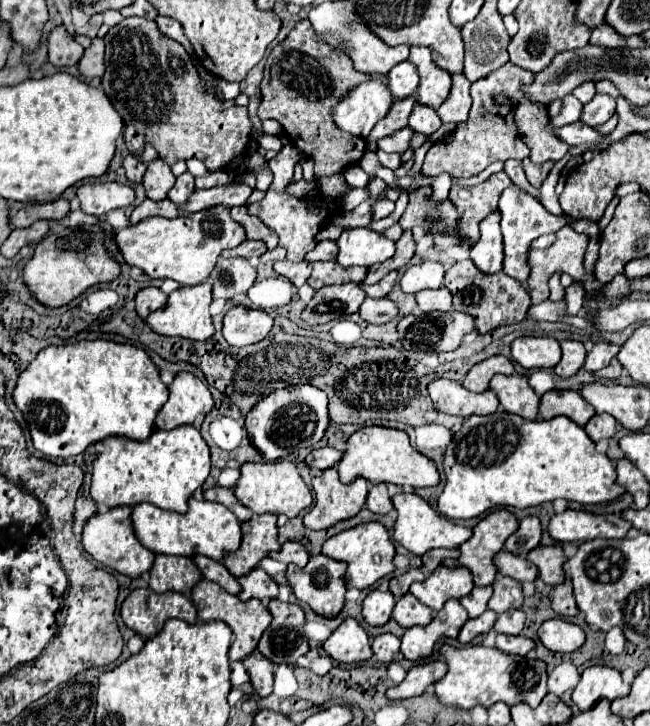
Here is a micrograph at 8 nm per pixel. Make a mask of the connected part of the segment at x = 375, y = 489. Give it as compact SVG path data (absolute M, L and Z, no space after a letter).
M379 484L379 486L371 486L369 496L367 496L367 508L375 514L389 514L393 510L391 498L387 494L387 486Z

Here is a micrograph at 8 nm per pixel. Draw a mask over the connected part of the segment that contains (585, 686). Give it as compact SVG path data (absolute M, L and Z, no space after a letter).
M591 666L581 674L581 680L573 690L573 702L579 710L589 710L599 700L623 698L629 694L629 690L631 686L623 682L617 670L607 666Z

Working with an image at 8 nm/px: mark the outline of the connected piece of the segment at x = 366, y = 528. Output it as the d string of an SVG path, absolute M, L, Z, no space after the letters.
M367 522L367 524L359 524L351 530L345 530L341 534L331 536L325 544L323 544L323 554L333 558L333 560L343 560L347 562L347 586L351 588L369 588L371 584L375 584L377 580L381 580L383 576L391 574L395 570L393 566L393 558L395 558L395 548L393 542L389 538L389 532L385 530L383 524L379 522Z

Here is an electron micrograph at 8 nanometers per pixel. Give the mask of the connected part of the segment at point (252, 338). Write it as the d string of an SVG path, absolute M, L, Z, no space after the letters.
M235 306L223 318L223 336L231 346L247 346L261 342L271 326L273 318L267 312Z

